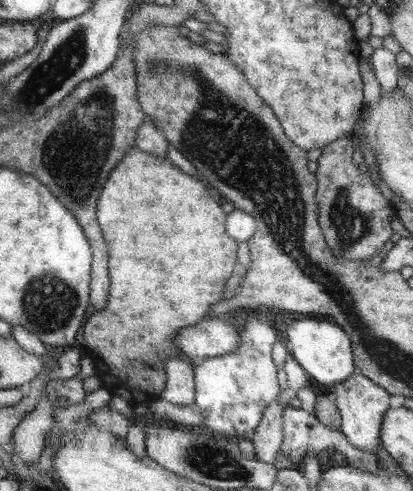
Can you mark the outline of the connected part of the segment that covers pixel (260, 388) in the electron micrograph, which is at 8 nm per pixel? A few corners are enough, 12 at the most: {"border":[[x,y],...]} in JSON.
{"border":[[274,328],[194,367],[201,426],[249,439],[280,394]]}

